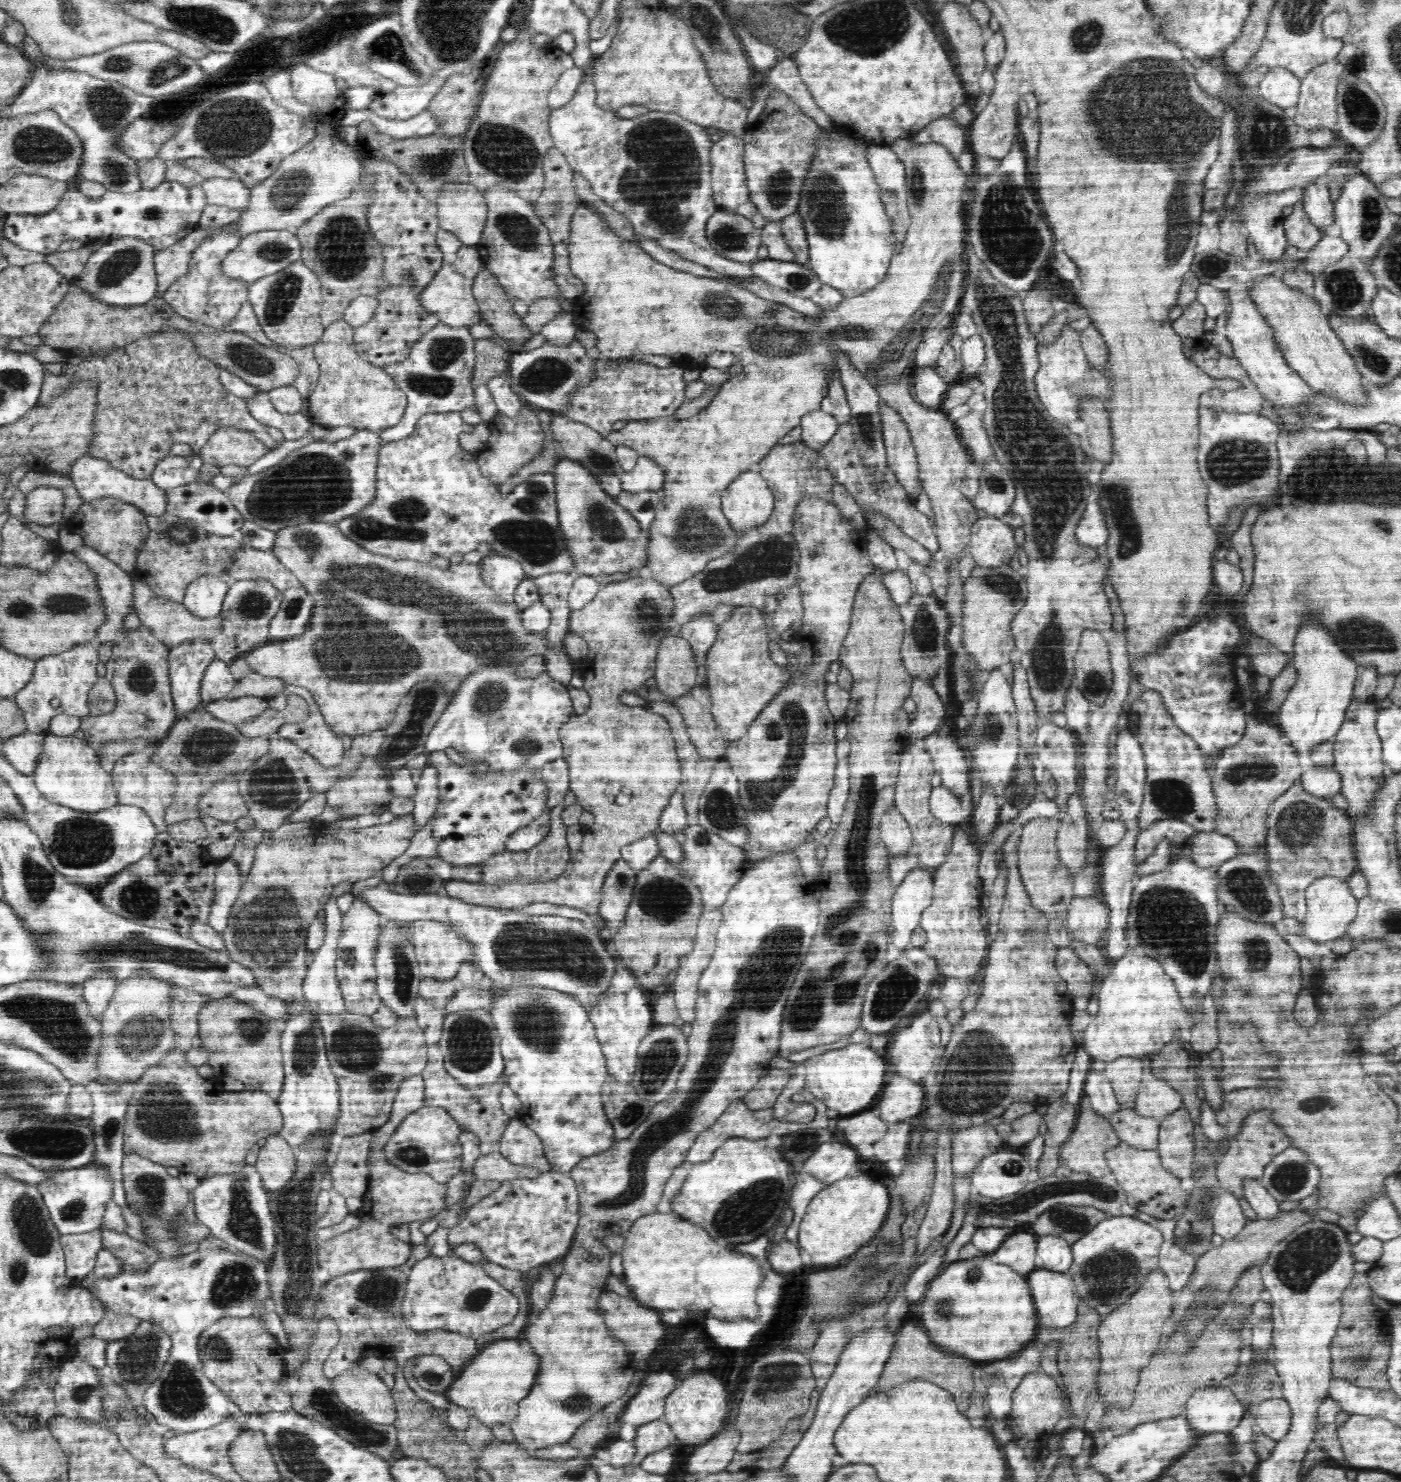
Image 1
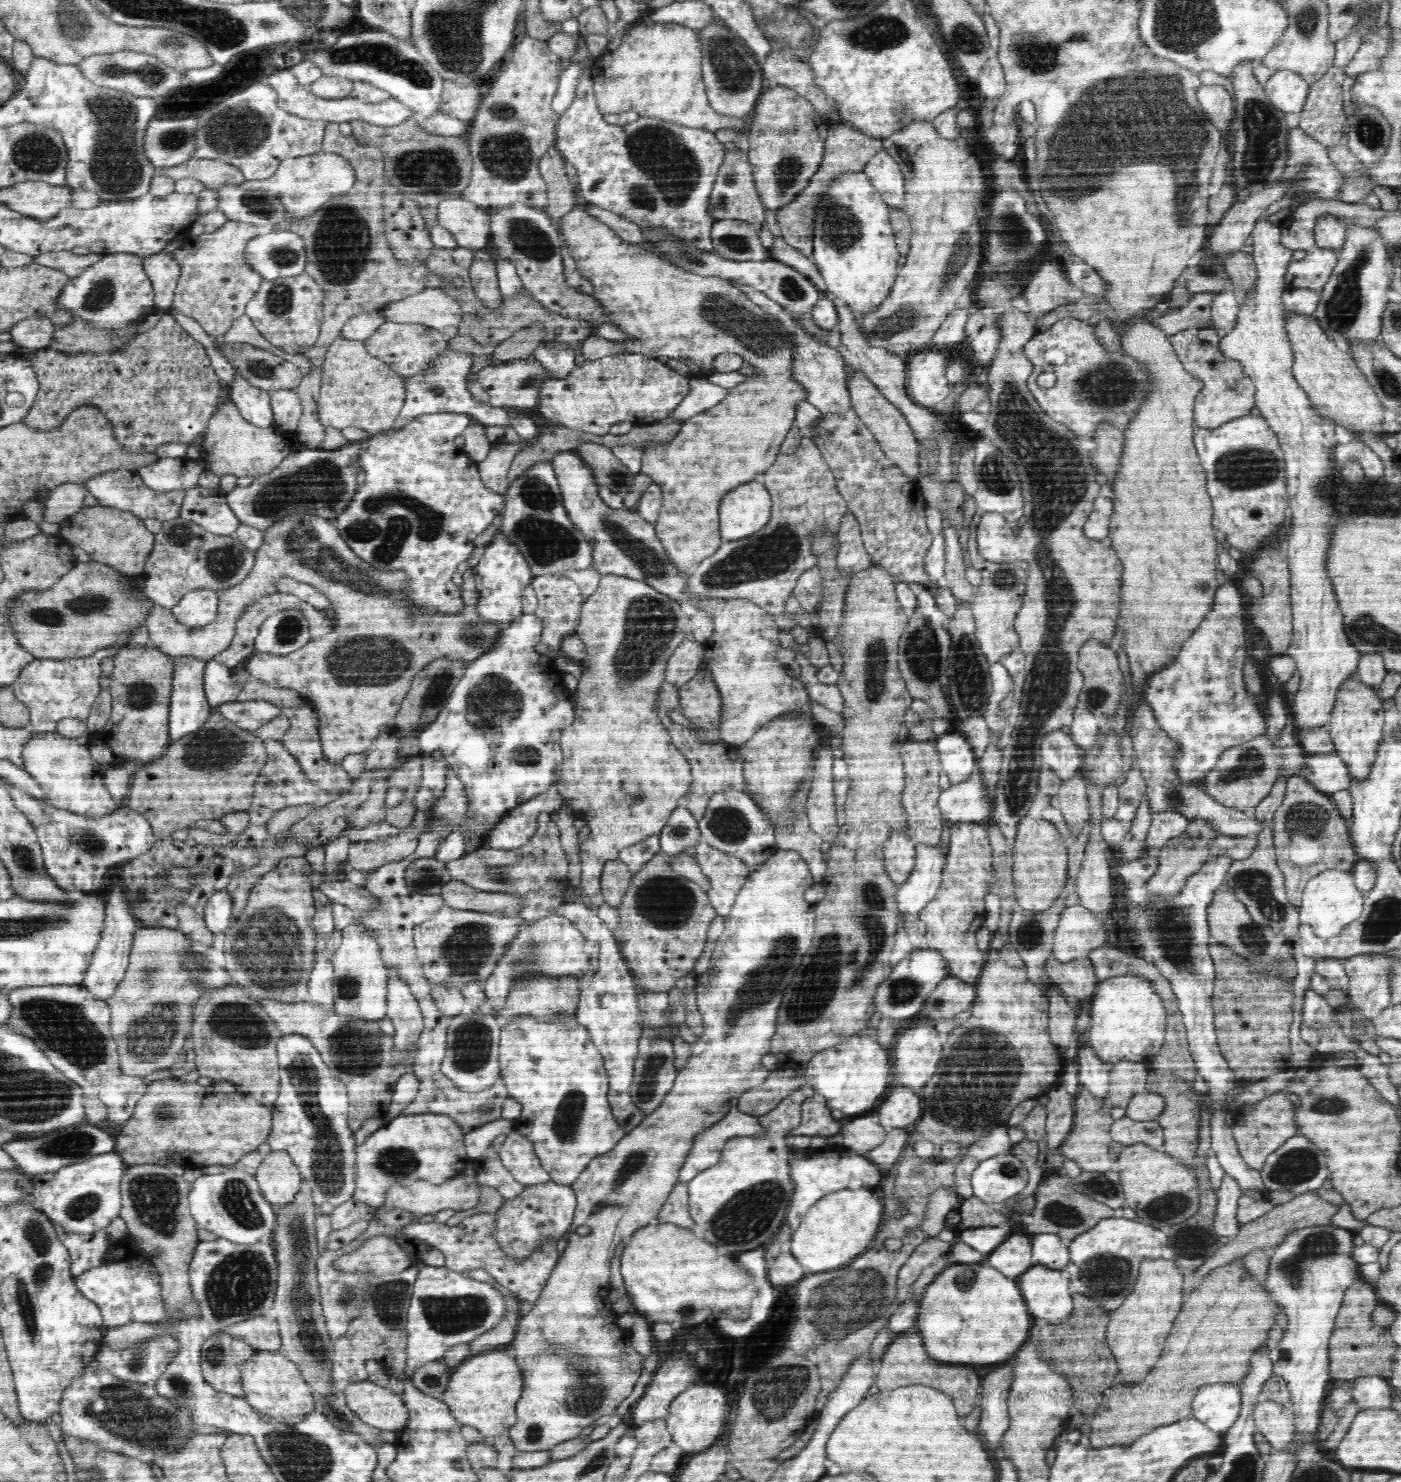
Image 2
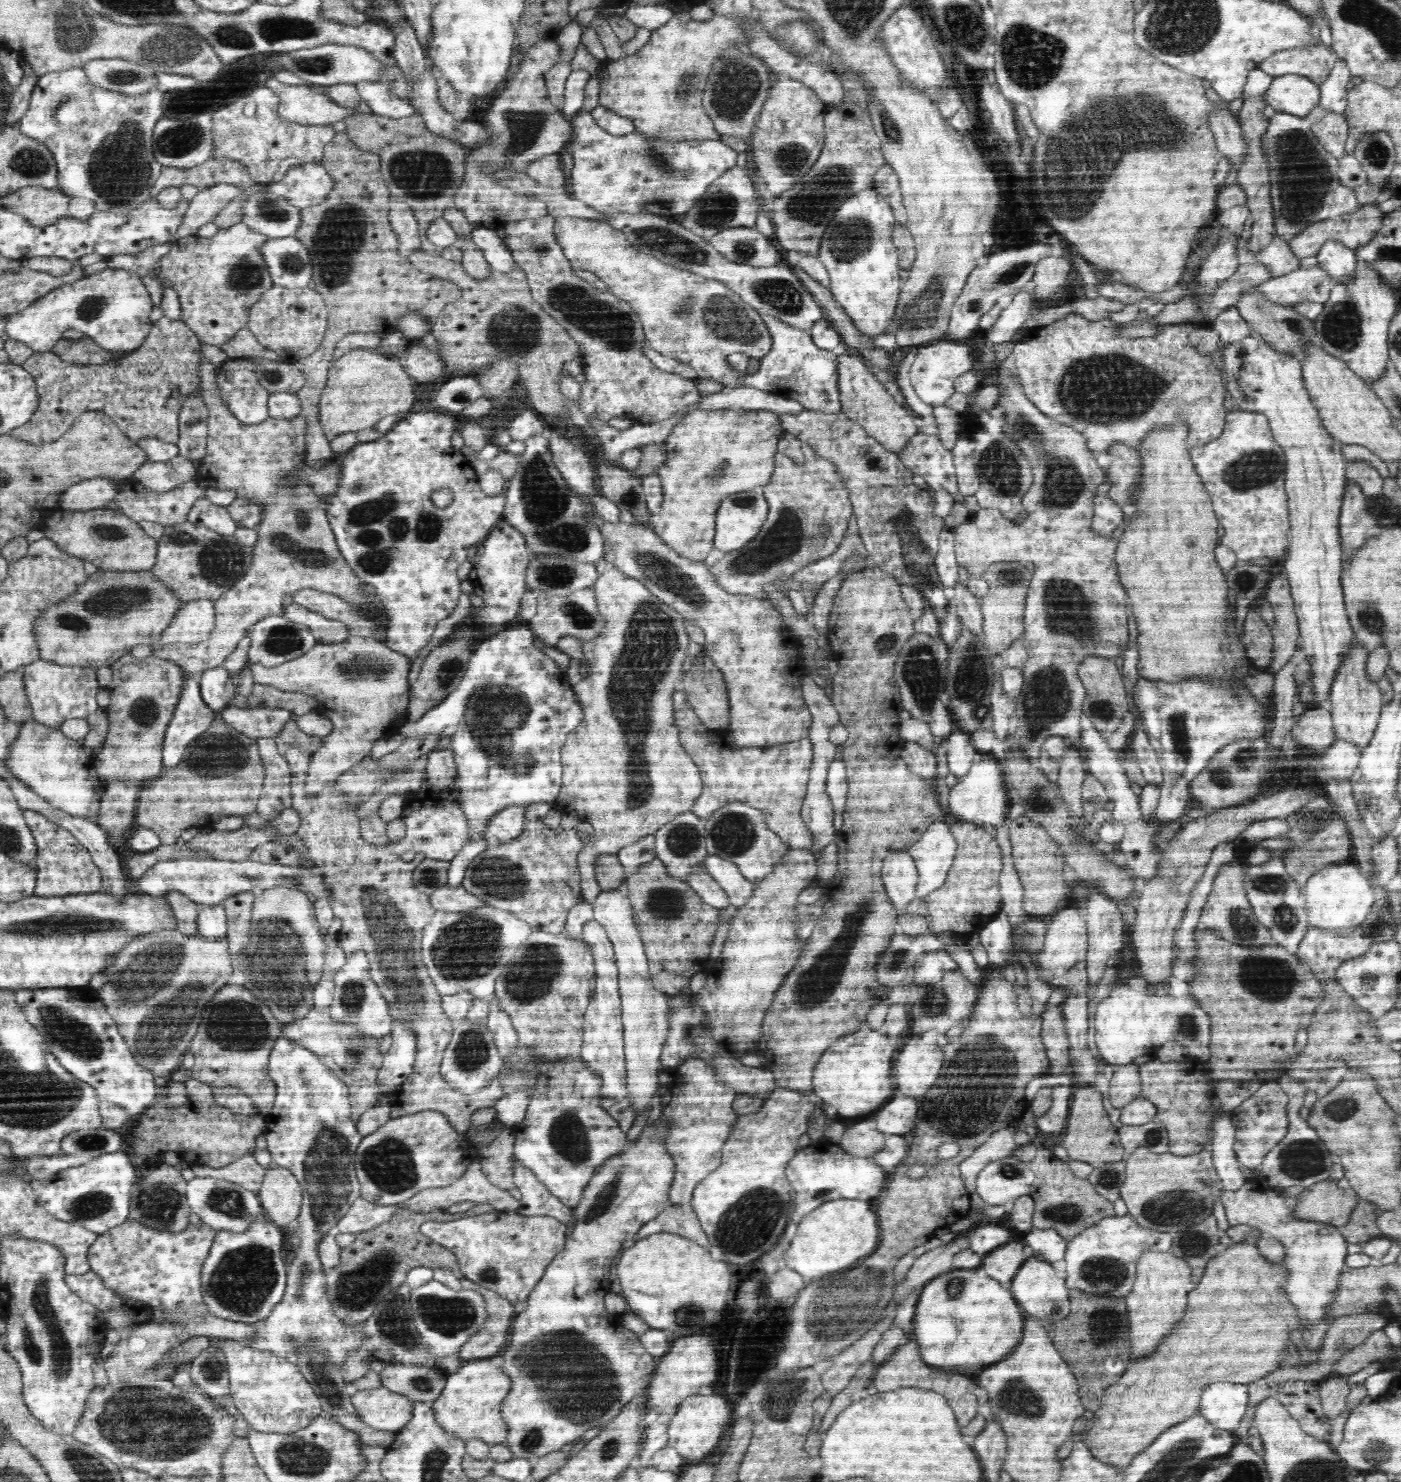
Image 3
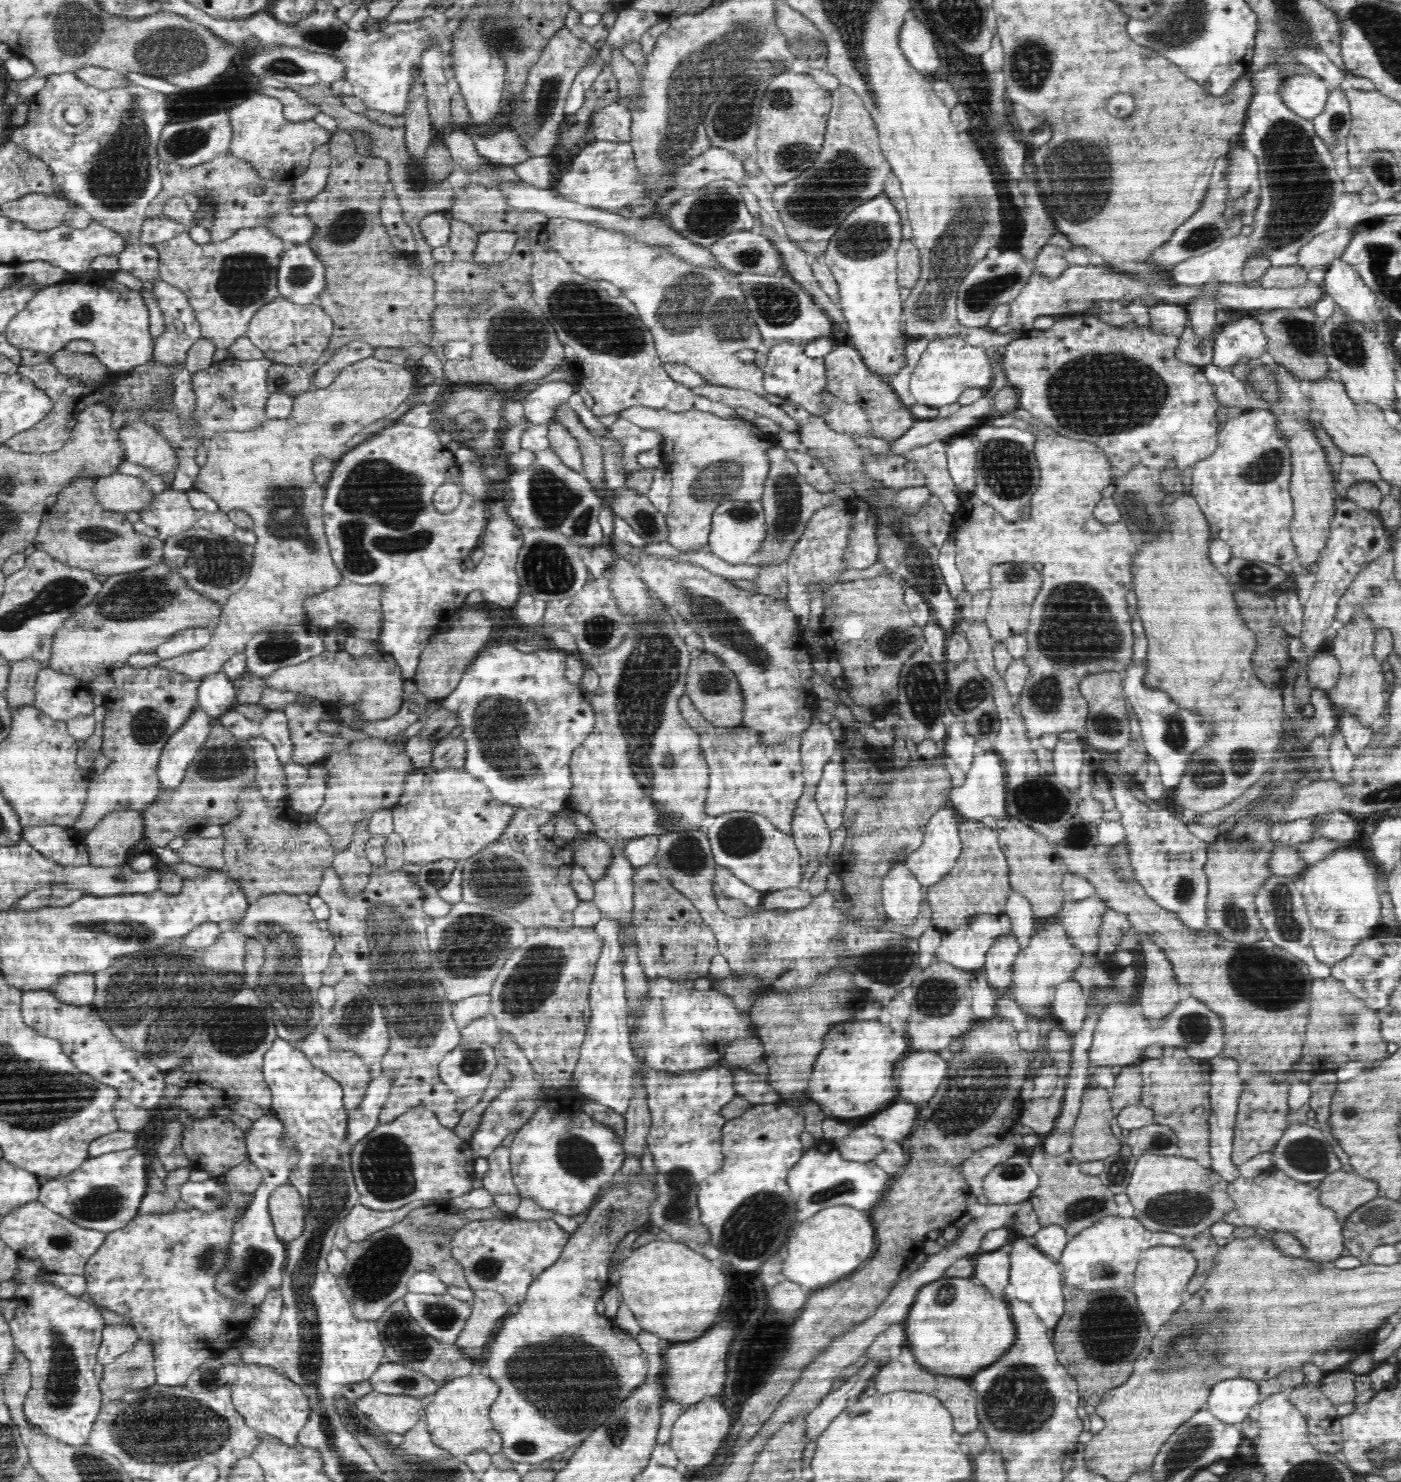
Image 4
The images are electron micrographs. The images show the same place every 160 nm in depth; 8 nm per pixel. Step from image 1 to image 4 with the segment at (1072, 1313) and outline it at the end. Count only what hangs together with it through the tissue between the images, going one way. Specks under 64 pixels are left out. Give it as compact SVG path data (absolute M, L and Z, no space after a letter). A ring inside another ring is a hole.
M1018 1238L1011 1240L1010 1249L1010 1270L1009 1283L1005 1288L1004 1294L1006 1300L1018 1300L1032 1305L1034 1312L1044 1321L1044 1324L1050 1328L1056 1328L1060 1317L1065 1309L1065 1298L1063 1297L1063 1272L1064 1268L1061 1262L1055 1261L1047 1254L1036 1248L1033 1241L1028 1238Z

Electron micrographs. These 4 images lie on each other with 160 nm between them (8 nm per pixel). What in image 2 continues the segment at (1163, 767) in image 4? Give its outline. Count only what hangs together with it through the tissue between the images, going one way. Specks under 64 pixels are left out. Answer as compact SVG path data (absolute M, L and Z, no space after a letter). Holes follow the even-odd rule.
M1238 583L1224 584L1218 588L1212 612L1192 634L1190 642L1186 642L1178 660L1170 668L1152 674L1146 686L1140 691L1141 700L1148 703L1160 728L1179 744L1179 751L1173 758L1172 766L1182 783L1202 780L1203 776L1214 768L1222 752L1238 744L1244 744L1260 734L1266 734L1267 731L1264 715L1258 708L1258 700L1246 690L1242 675L1242 666L1247 658L1250 643L1246 640L1244 625L1246 608L1242 605L1240 590ZM1163 810L1154 813L1146 842L1144 842L1146 850L1157 851L1166 844L1167 840L1180 836L1190 822L1190 819L1176 811Z

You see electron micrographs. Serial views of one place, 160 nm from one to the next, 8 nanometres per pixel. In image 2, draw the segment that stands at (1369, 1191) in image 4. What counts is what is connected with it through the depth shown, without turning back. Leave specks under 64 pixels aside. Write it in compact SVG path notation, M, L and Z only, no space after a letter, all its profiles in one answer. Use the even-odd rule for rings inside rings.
M1316 1191L1300 1193L1290 1201L1276 1205L1270 1212L1266 1212L1264 1216L1260 1216L1256 1220L1247 1222L1239 1228L1238 1234L1226 1244L1220 1245L1220 1248L1214 1255L1206 1258L1206 1261L1200 1268L1189 1274L1190 1278L1184 1278L1184 1294L1190 1294L1200 1282L1202 1278L1208 1276L1216 1268L1228 1266L1230 1262L1243 1260L1243 1256L1253 1250L1268 1250L1274 1249L1280 1242L1284 1240L1285 1235L1289 1235L1295 1230L1300 1230L1309 1226L1324 1226L1330 1225L1332 1216L1338 1212L1339 1206L1330 1203L1322 1197L1318 1197Z

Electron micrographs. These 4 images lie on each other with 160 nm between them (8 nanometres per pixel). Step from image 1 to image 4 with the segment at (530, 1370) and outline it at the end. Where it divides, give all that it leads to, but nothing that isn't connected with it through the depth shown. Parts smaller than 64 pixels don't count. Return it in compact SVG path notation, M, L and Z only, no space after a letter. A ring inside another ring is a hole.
M484 1374L456 1377L432 1395L424 1408L423 1416L432 1442L447 1450L453 1458L463 1458L476 1450L485 1450L488 1454L496 1454L502 1448L502 1439L492 1428L489 1410L499 1395L496 1386L489 1376Z

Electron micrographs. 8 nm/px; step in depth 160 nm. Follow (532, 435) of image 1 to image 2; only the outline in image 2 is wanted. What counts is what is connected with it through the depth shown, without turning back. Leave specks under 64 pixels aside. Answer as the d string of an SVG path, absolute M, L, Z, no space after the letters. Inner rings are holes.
M502 437L499 443L490 448L486 460L477 464L480 470L480 476L484 486L488 490L504 495L511 485L507 474L512 464L513 458L519 454L522 449L528 446L528 442L523 438L518 438L518 442L510 443L507 438Z

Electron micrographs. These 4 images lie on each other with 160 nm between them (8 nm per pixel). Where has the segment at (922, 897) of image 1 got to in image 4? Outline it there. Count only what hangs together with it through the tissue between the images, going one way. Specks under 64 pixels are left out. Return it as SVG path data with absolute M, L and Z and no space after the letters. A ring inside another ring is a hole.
M950 805L939 808L937 813L932 815L928 821L921 845L914 852L911 852L905 860L907 867L912 871L912 874L916 875L922 886L928 888L937 883L958 860L961 853L961 840L958 830L962 821L963 819Z

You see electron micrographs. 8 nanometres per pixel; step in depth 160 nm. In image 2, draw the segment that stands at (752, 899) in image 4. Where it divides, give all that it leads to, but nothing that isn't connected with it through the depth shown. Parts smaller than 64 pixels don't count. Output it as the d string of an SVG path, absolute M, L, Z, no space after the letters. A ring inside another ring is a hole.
M704 840L694 847L692 853L702 873L708 877L710 904L716 914L728 916L741 886L751 874L749 866L737 856L726 854Z

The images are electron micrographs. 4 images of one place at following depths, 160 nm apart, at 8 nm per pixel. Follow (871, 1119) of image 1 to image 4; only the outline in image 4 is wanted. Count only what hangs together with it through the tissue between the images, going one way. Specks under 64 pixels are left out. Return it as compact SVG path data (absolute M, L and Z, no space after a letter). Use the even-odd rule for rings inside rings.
M870 1124L860 1126L852 1130L850 1136L846 1136L838 1148L842 1158L856 1162L868 1162L874 1160L884 1150L883 1138L876 1136L874 1128Z

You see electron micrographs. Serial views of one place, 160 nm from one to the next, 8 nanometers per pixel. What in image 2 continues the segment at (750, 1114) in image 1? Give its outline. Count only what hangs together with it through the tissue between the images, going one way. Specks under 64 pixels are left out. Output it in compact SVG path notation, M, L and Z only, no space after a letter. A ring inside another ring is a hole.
M809 1098L802 1122L792 1131L794 1136L832 1136L840 1132L840 1124L832 1118L830 1109L824 1100ZM735 1099L728 1105L729 1112L725 1118L694 1137L691 1151L679 1170L678 1182L688 1184L702 1170L716 1166L728 1139L763 1133L759 1118L738 1110Z

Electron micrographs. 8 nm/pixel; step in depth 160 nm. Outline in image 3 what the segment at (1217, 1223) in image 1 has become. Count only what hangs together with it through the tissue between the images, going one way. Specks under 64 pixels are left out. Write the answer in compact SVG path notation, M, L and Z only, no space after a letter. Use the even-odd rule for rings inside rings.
M1230 1112L1220 1114L1212 1122L1211 1155L1212 1162L1220 1177L1223 1190L1238 1190L1246 1181L1241 1164L1234 1150L1236 1128Z

